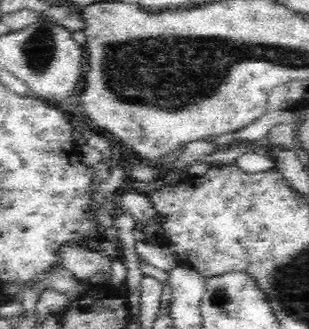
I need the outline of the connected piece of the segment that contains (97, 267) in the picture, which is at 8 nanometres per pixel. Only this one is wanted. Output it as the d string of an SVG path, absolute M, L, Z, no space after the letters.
M65 241L56 249L57 265L53 265L53 270L69 270L81 282L91 279L95 273L110 273L114 260L95 253L87 244Z

